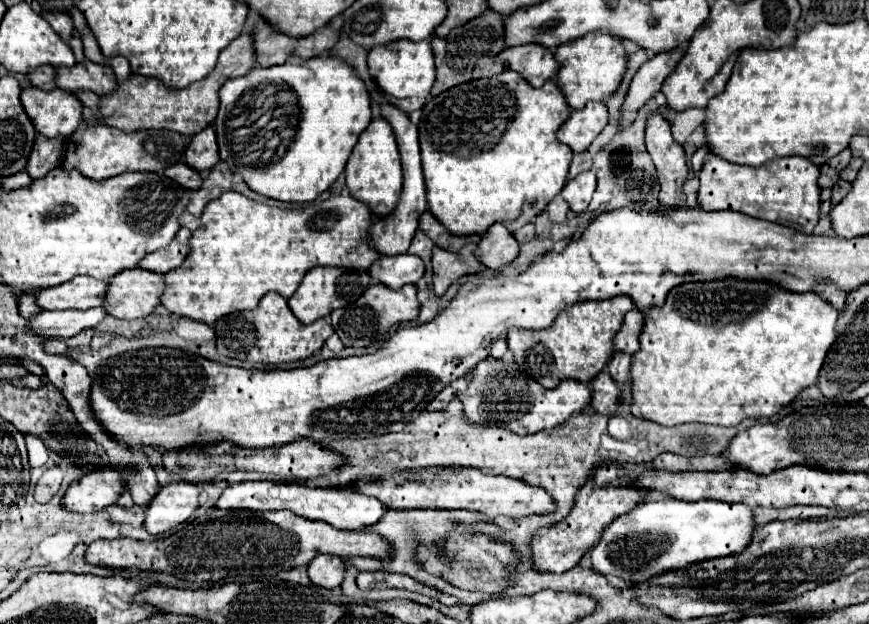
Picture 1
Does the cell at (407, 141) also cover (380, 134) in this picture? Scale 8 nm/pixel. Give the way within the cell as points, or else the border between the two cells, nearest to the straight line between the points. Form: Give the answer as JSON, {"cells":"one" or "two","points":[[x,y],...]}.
{"cells":"two","points":[[384,218],[391,214],[398,205],[403,190],[403,168],[398,143],[396,142],[394,131],[391,129],[391,124],[386,118],[381,117]]}

